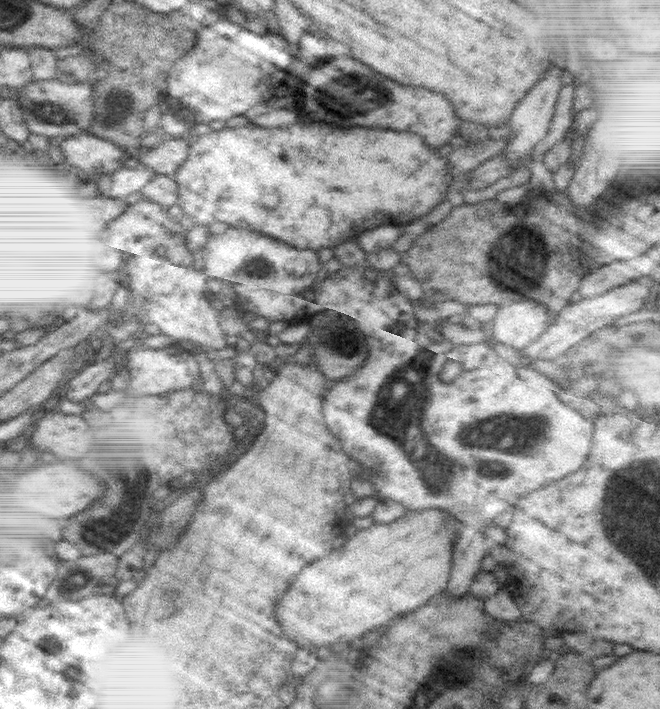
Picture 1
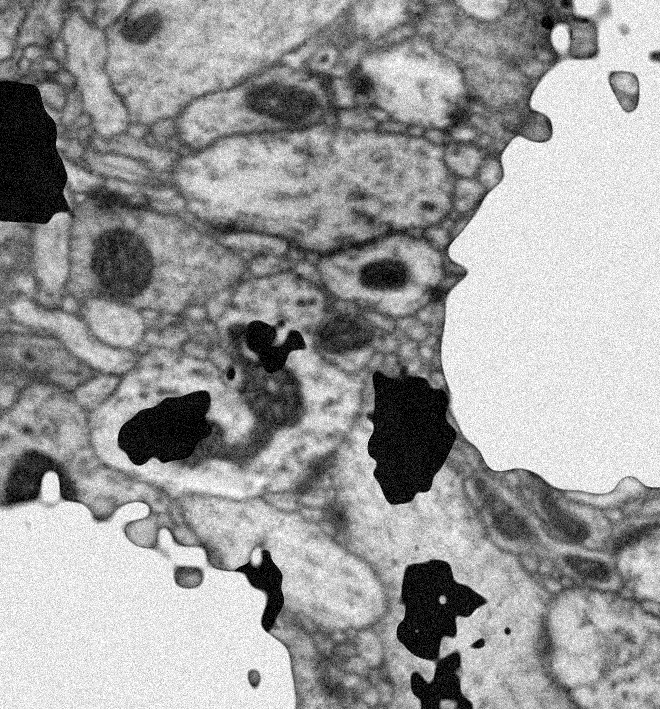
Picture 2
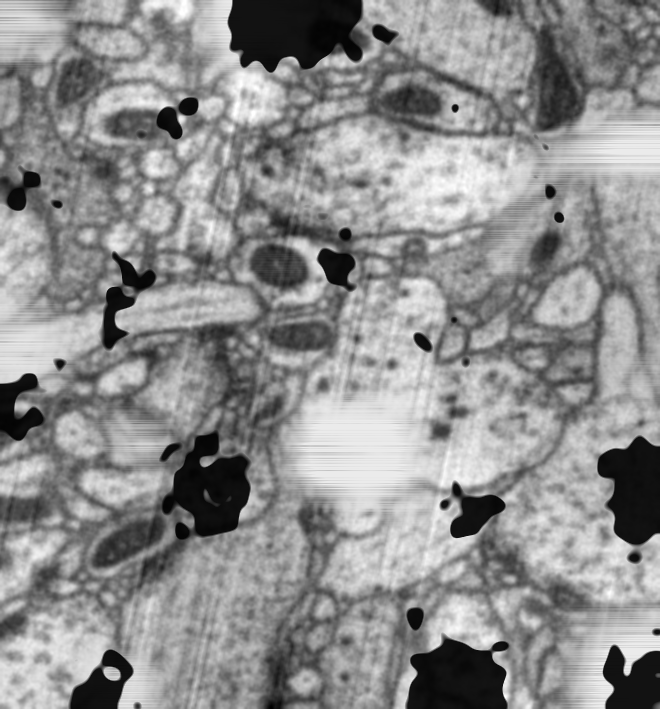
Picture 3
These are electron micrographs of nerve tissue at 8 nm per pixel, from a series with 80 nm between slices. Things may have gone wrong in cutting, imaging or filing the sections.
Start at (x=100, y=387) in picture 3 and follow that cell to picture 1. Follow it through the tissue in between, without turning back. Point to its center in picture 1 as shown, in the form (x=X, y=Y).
(x=153, y=371)

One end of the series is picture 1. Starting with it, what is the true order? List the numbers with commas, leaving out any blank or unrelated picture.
1, 2, 3

